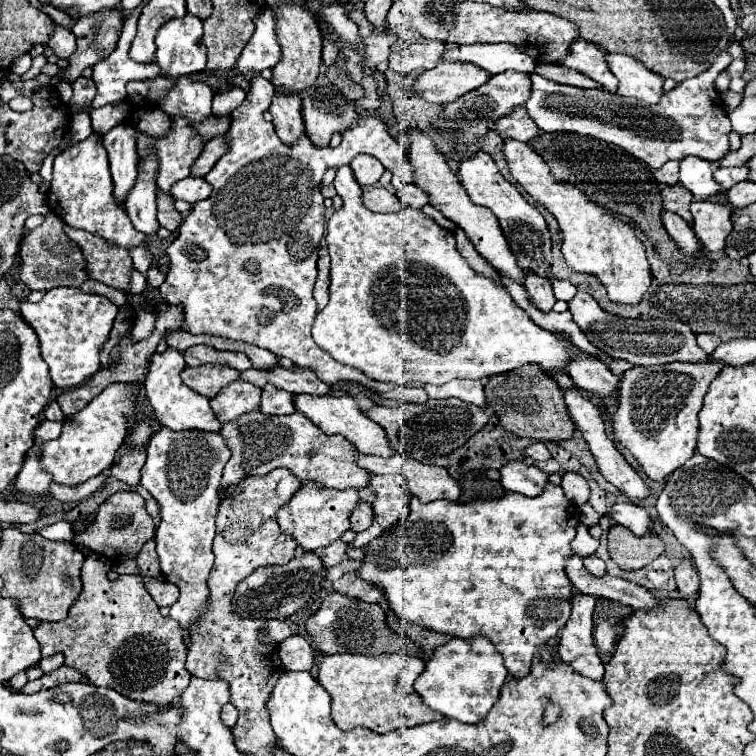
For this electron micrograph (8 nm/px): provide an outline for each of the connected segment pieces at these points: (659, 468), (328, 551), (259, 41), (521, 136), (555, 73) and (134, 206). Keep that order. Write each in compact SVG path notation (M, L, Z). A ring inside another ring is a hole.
M669 363L669 365L655 365L655 367L633 367L625 371L619 387L617 411L613 417L615 437L617 441L629 449L641 465L641 471L653 479L663 481L669 473L679 469L687 459L695 455L697 447L697 433L699 433L699 419L697 413L703 407L703 397L711 385L711 381L719 375L723 363Z
M339 539L339 541L335 541L335 543L331 543L331 545L315 551L315 553L321 557L321 561L323 561L325 567L333 567L333 565L339 565L341 561L347 559L347 547L349 545Z
M263 9L255 15L255 35L241 51L231 75L247 75L259 73L263 69L271 69L279 63L281 47L277 43L275 22L271 9Z
M517 107L513 115L507 119L499 119L497 123L497 133L503 139L517 139L517 141L529 141L539 135L539 127L535 121L531 121L529 113L525 107Z
M537 65L535 73L543 75L549 81L563 83L563 85L573 85L573 87L579 87L579 89L603 89L599 83L589 79L587 75L583 75L575 69L563 67L563 65L559 65L559 67L555 67L555 65Z
M149 155L141 167L139 167L139 177L135 187L131 189L131 195L127 197L125 211L137 231L141 231L147 239L155 237L159 231L157 223L157 189L155 189L155 169L157 169L157 159Z

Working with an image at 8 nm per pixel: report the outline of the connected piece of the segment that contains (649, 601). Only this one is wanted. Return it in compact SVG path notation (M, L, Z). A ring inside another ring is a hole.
M575 555L573 559L567 559L567 575L569 575L575 591L583 593L583 595L619 601L633 609L645 609L645 611L651 611L659 605L659 599L649 589L645 589L637 583L625 581L621 577L611 577L611 575L595 577L595 575L587 573L579 555Z

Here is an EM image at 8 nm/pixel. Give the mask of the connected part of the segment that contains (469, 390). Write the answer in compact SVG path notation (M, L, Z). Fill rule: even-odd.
M455 379L445 385L425 385L423 387L429 397L459 397L461 401L469 401L477 407L487 407L485 403L485 391L481 381L473 379Z

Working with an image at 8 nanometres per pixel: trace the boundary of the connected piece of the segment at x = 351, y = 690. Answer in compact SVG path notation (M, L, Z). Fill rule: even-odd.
M383 653L377 657L365 655L323 655L319 659L317 681L331 695L331 717L343 731L365 727L375 733L389 733L431 721L441 721L439 711L431 711L413 689L415 679L423 673L425 663L419 657L405 653Z

